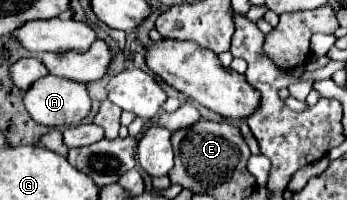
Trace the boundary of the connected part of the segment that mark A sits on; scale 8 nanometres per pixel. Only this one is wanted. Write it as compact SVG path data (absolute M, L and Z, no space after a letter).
M46 75L36 81L26 93L24 93L24 107L30 113L30 117L46 127L62 127L62 125L78 125L88 113L90 113L90 97L84 83L60 79L56 75Z

